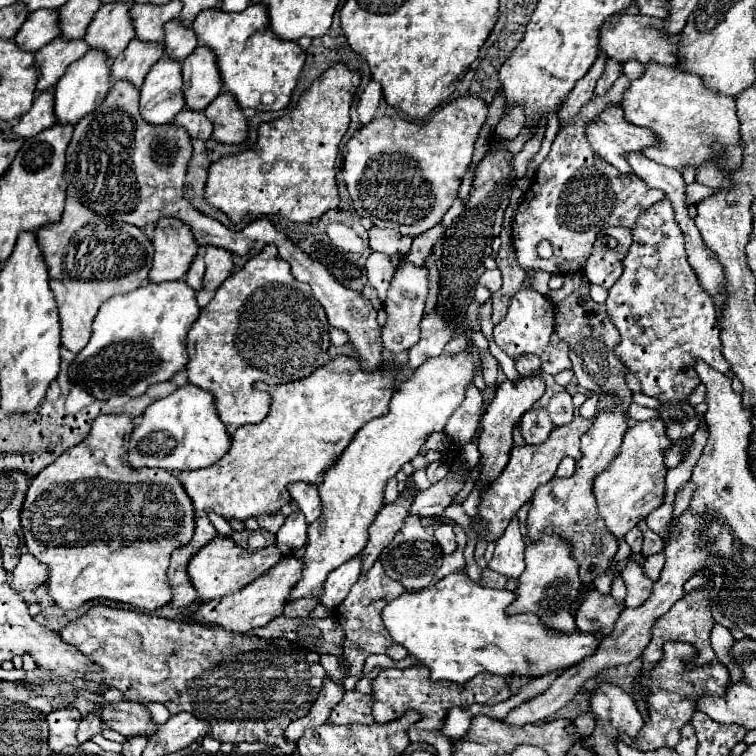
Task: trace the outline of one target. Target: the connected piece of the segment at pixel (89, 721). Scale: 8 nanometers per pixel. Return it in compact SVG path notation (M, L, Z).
M87 715L81 719L79 723L79 731L77 731L77 739L79 743L85 743L89 741L93 735L99 735L103 729L101 729L101 719L95 717L95 715Z

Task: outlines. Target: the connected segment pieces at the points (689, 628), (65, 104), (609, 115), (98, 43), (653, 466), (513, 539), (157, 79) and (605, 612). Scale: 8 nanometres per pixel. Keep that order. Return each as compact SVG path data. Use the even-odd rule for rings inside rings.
M708 585L699 587L695 591L691 591L689 595L685 595L683 599L677 601L677 605L673 605L673 609L669 609L669 613L665 613L661 619L655 621L653 625L653 637L651 643L647 645L647 649L643 651L643 661L647 663L657 663L663 657L663 645L667 641L687 641L691 645L697 647L697 657L695 663L699 665L709 665L715 659L715 651L711 649L711 629L715 625L713 617L711 617L711 595Z
M89 49L85 57L69 65L65 75L55 85L55 115L61 123L77 123L87 113L91 113L101 101L105 99L107 91L111 87L111 69L109 69L109 57L101 53L101 49Z
M607 107L607 111L595 121L587 125L587 137L597 155L601 155L607 163L615 165L621 173L633 173L625 155L641 153L657 141L651 129L637 127L625 121L621 107Z
M135 1L103 5L91 21L85 41L91 47L101 47L111 59L115 59L133 39L133 23L129 21L129 9Z
M661 419L637 421L631 423L623 437L621 453L613 459L607 471L603 471L593 485L597 497L599 515L605 521L607 529L615 537L625 537L637 521L645 519L653 509L661 507L665 501L665 475L667 465L663 463L663 451L669 449L671 439L665 433L665 423Z
M513 519L507 531L495 541L495 553L493 559L487 563L487 567L505 577L517 577L525 569L523 551L525 551L525 539L519 533L517 519Z
M161 57L141 87L139 111L151 125L171 123L173 117L185 107L181 63L173 57Z
M587 591L587 597L581 601L575 615L577 629L583 629L583 633L601 633L607 637L613 633L615 621L623 609L625 605L617 603L611 595Z

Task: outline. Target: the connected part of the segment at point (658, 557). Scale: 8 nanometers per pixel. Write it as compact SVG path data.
M661 551L647 558L644 565L644 571L653 581L657 581L664 567L664 563L665 554L664 551Z

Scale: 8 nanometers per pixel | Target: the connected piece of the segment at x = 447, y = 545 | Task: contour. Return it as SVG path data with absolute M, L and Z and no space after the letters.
M439 525L435 529L435 539L439 541L439 545L443 549L443 555L451 555L457 549L455 533L453 533L453 527L451 525Z

